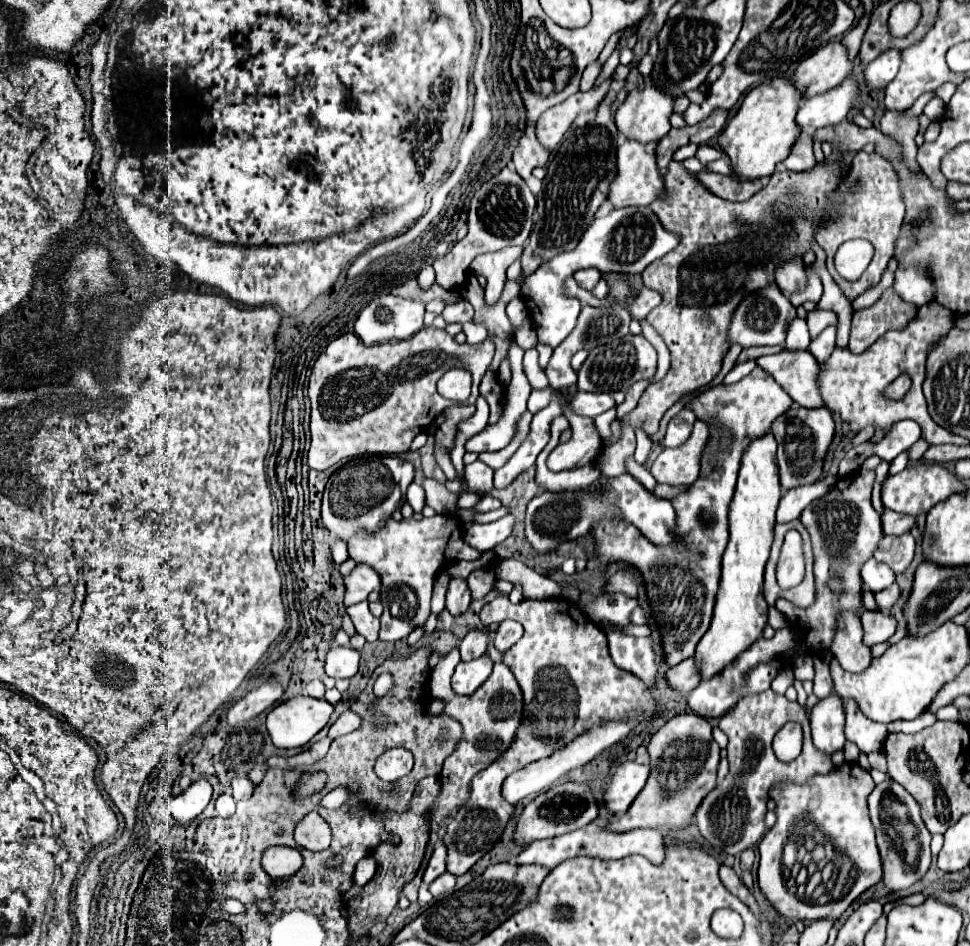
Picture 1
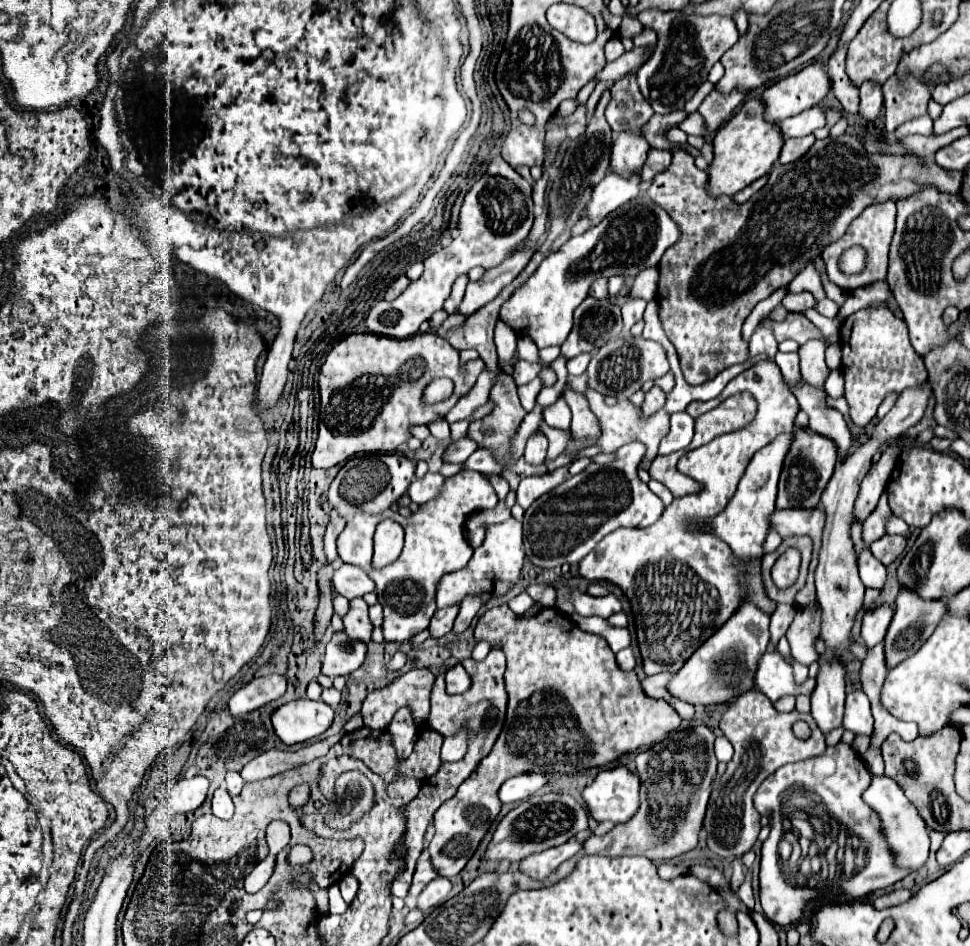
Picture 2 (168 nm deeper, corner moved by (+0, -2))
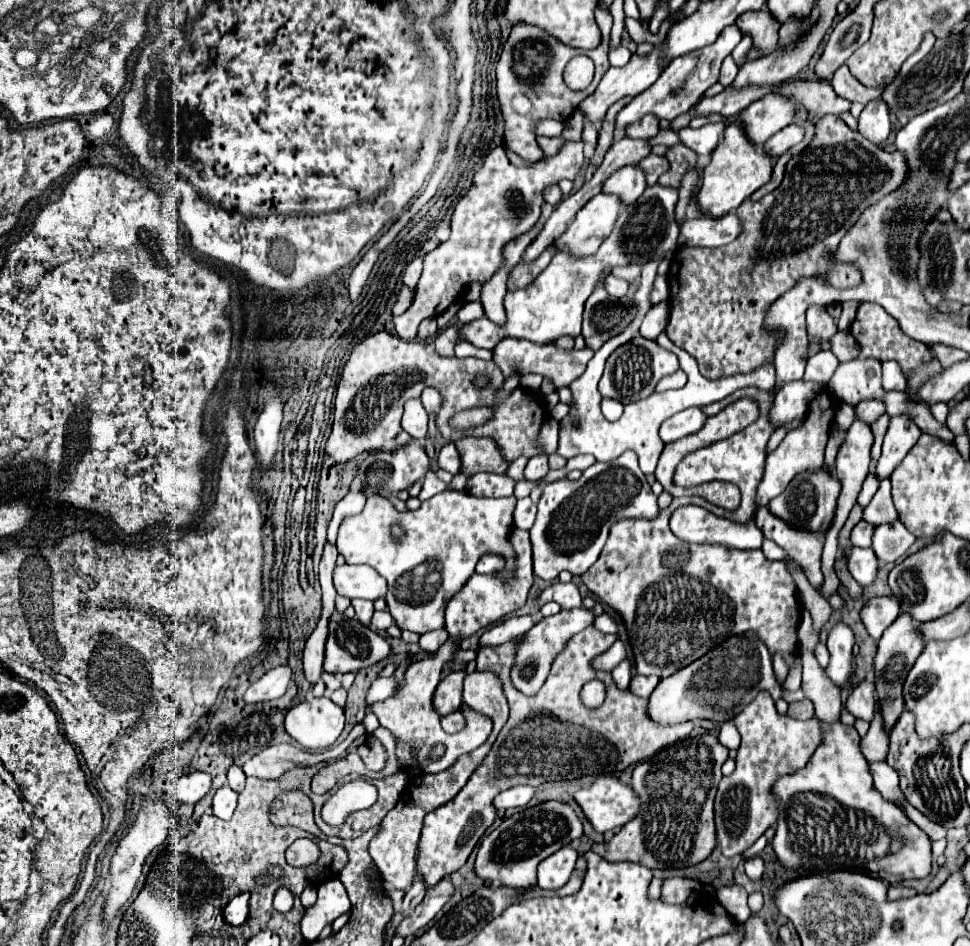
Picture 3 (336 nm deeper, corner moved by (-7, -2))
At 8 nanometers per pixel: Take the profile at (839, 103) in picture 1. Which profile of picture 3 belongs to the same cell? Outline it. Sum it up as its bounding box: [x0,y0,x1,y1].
[763,124,803,160]

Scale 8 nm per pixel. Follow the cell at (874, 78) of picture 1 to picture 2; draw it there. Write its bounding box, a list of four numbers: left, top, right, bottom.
[860,82,882,122]

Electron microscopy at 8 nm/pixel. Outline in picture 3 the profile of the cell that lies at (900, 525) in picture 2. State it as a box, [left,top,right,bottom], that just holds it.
[863,478,897,526]

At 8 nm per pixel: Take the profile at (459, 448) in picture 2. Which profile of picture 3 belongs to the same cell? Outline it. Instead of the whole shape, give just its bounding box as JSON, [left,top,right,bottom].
[437,444,461,474]

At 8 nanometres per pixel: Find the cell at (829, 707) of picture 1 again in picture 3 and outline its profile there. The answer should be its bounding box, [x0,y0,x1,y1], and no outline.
[827,622,853,688]

